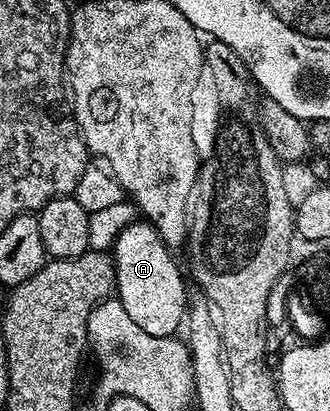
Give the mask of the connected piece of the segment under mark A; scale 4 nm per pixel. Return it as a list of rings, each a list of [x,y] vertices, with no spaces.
[[[147,222],[139,223],[126,225],[116,236],[115,295],[126,314],[130,314],[130,322],[134,322],[134,326],[142,326],[142,330],[151,336],[176,336],[185,323],[190,299],[190,292],[184,289],[186,276],[182,268],[180,273],[180,268],[172,257],[175,255],[158,234],[156,227]]]

